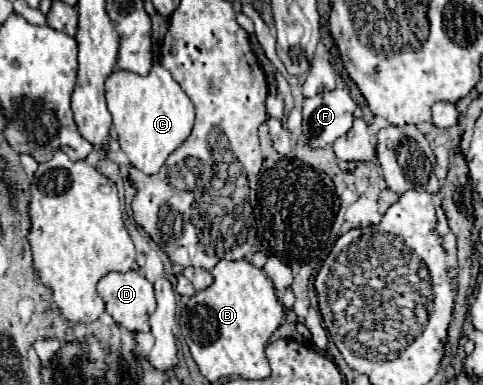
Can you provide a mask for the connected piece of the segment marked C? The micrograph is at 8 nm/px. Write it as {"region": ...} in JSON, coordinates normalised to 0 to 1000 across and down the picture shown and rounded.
{"region":[[[317,169],[304,200],[238,179],[222,200],[217,257],[246,351],[251,392],[267,408],[271,429],[300,455],[325,449],[342,413],[371,387],[395,345],[404,309],[400,268],[337,169]]]}

